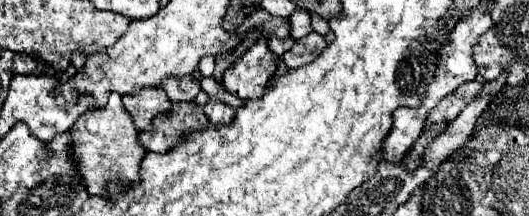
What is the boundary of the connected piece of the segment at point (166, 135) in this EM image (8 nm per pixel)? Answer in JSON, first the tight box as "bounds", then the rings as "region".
{"bounds":[139,102,209,154],"region":[[[193,102],[173,104],[171,112],[161,114],[153,120],[151,132],[139,134],[139,142],[147,152],[165,154],[177,146],[177,142],[181,142],[189,130],[201,130],[201,126],[207,124],[209,120],[203,114],[203,108],[195,106]]]}

